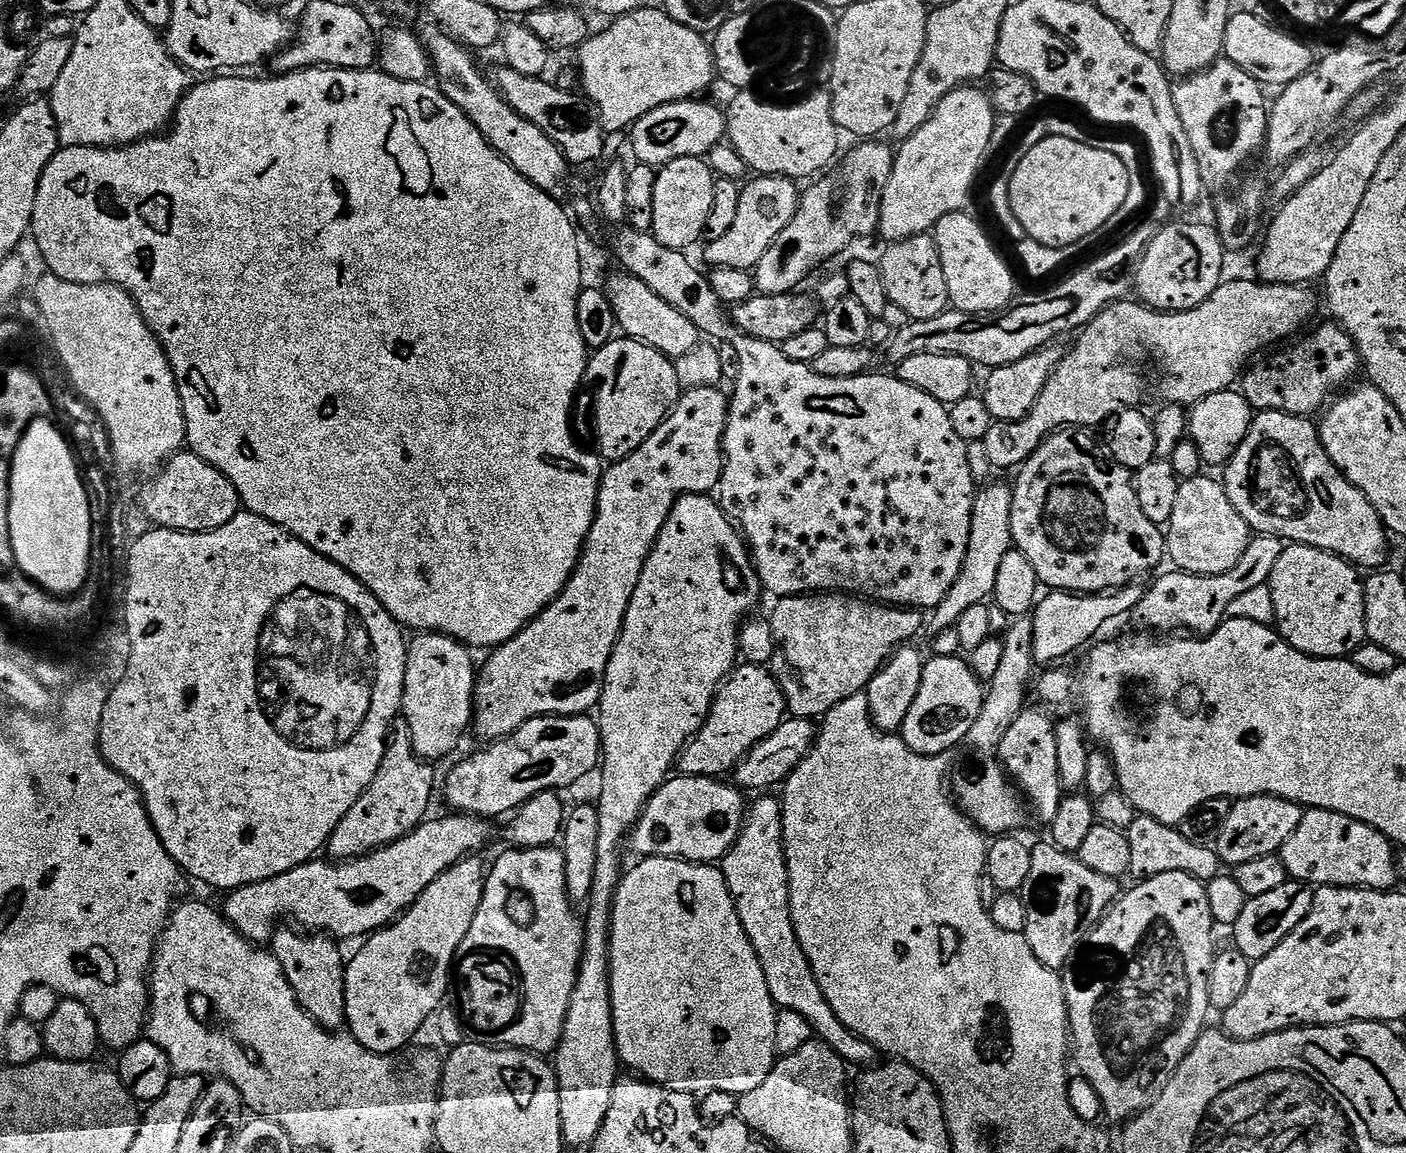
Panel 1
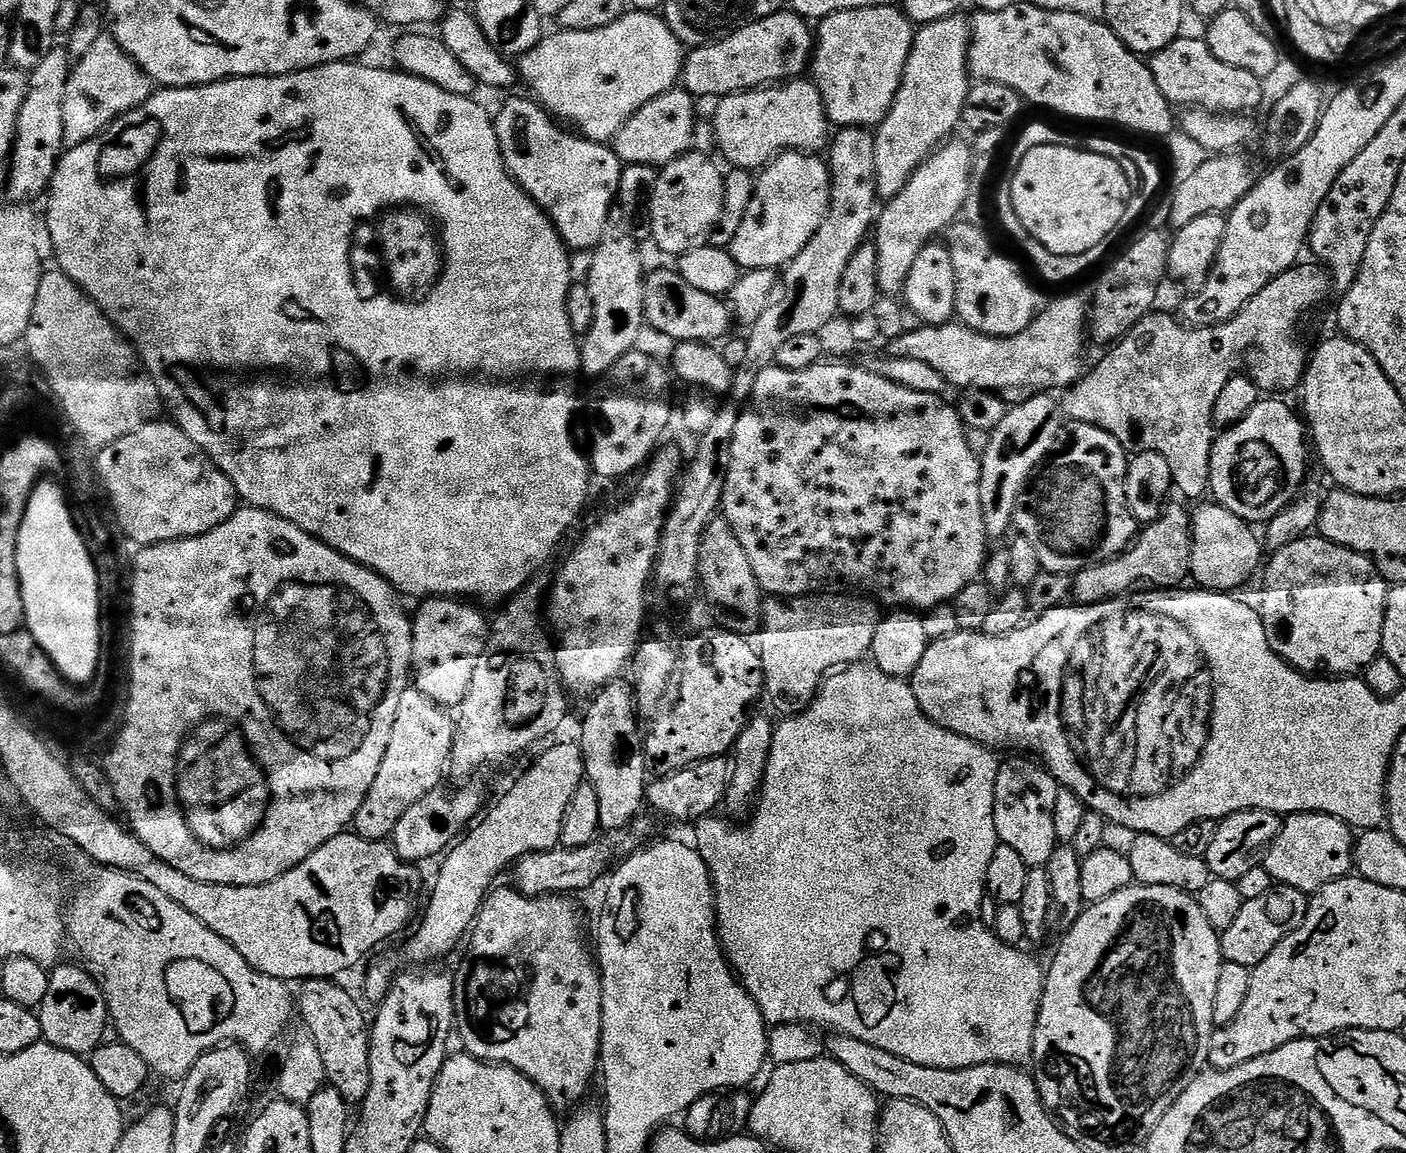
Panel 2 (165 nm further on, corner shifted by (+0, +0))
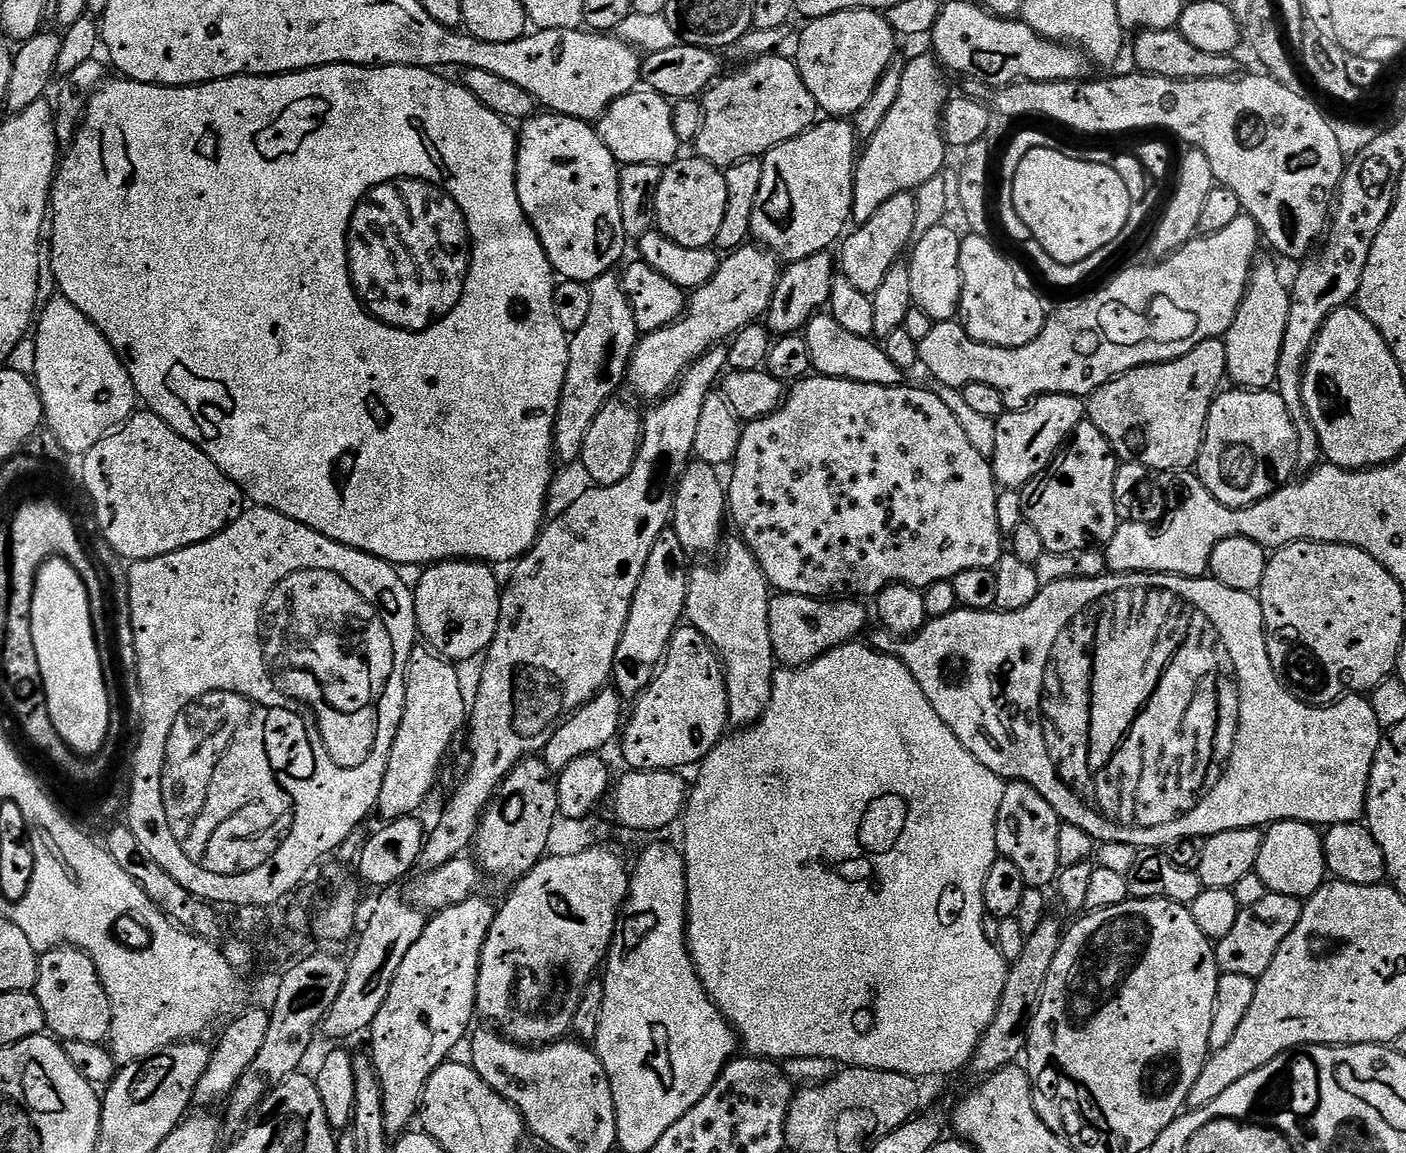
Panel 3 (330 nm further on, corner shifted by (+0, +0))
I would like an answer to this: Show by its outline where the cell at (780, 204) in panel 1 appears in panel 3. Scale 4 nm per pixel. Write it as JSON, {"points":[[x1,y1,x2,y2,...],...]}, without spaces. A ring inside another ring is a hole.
{"points":[[844,118,821,119,792,140,765,152,762,159,762,187,758,189,758,202,754,202,751,239,777,257,785,256,788,262,828,252,831,244,835,245,845,235,847,224,850,224,852,186,858,159,855,127]]}

